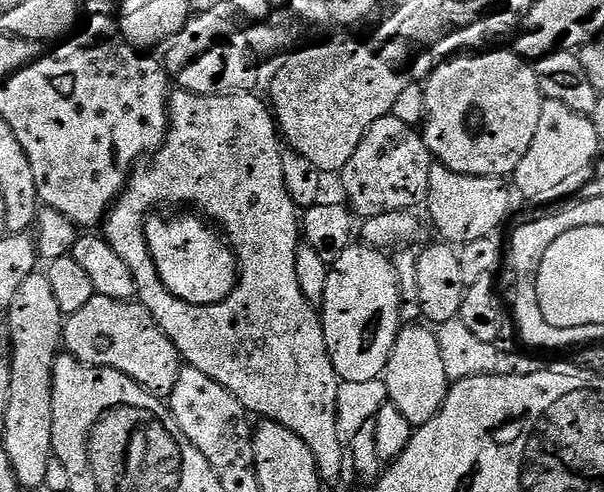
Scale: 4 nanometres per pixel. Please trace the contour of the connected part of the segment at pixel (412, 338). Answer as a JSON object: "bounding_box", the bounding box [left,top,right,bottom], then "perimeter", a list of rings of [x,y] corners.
{"bounding_box":[385,325,449,429],"perimeter":[[[427,325],[404,326],[399,332],[385,372],[388,400],[394,407],[401,409],[405,421],[409,421],[415,429],[424,427],[437,417],[449,390],[443,345],[440,336],[430,330],[434,331]]]}

